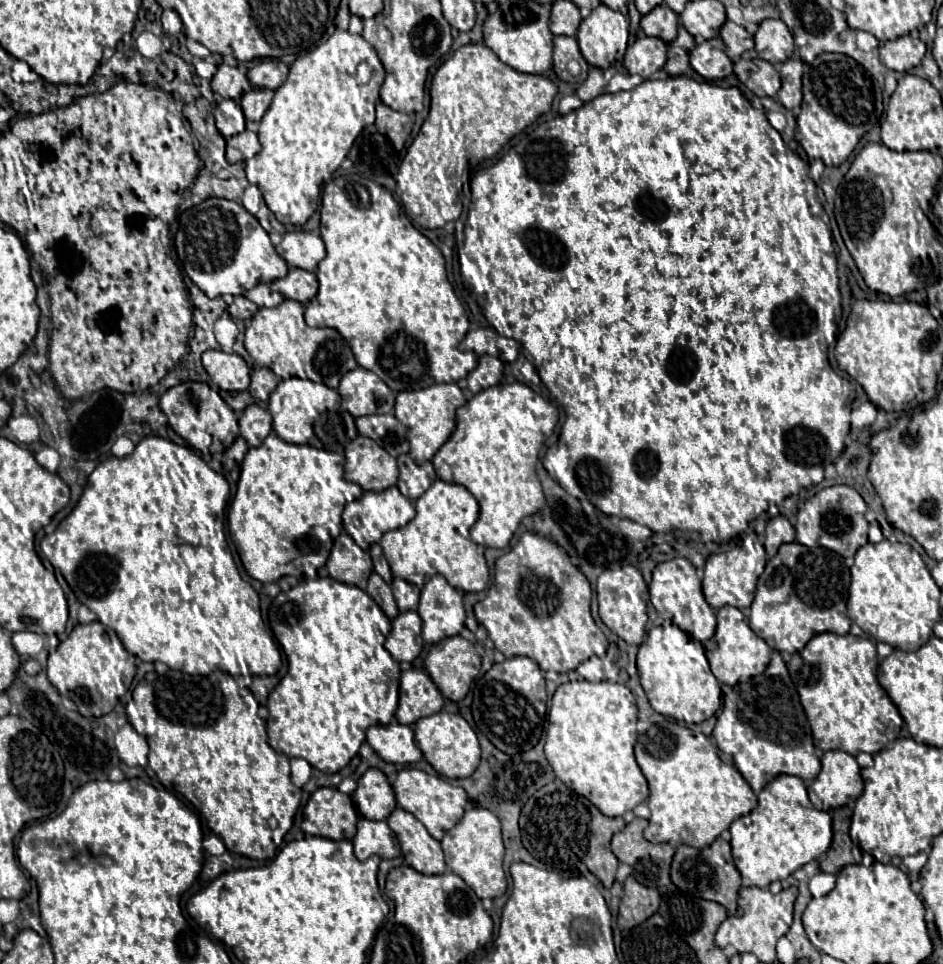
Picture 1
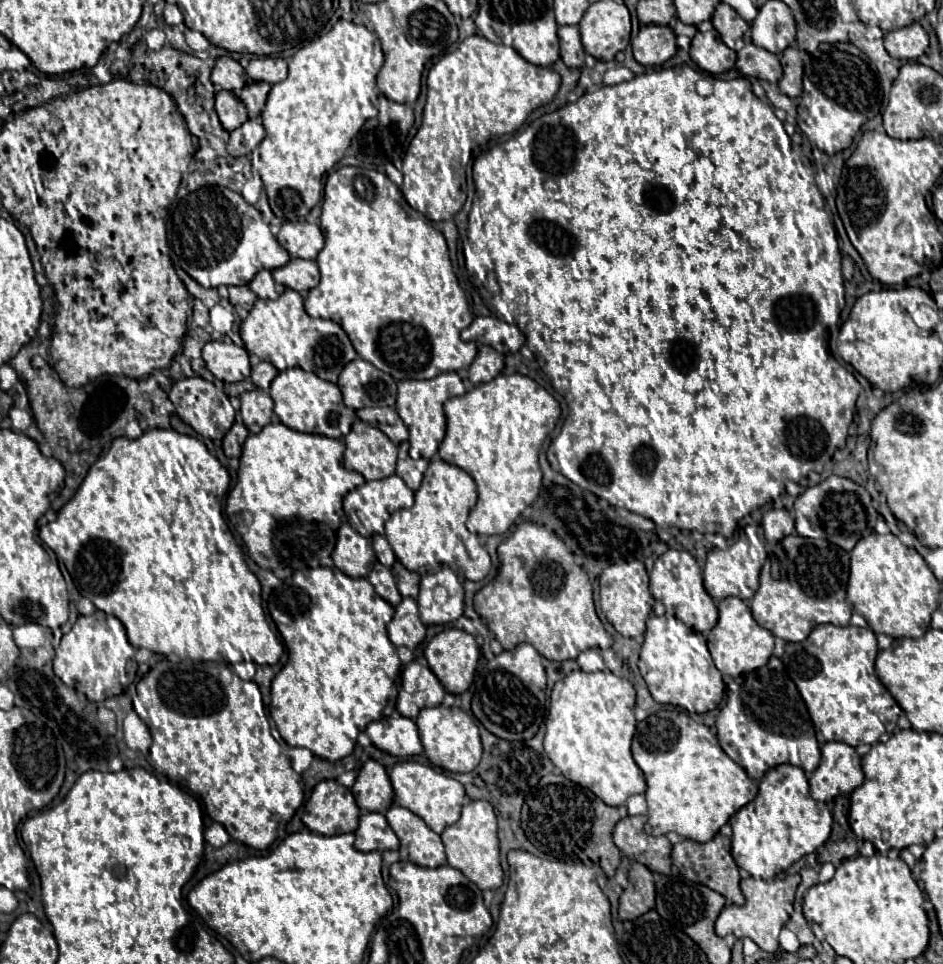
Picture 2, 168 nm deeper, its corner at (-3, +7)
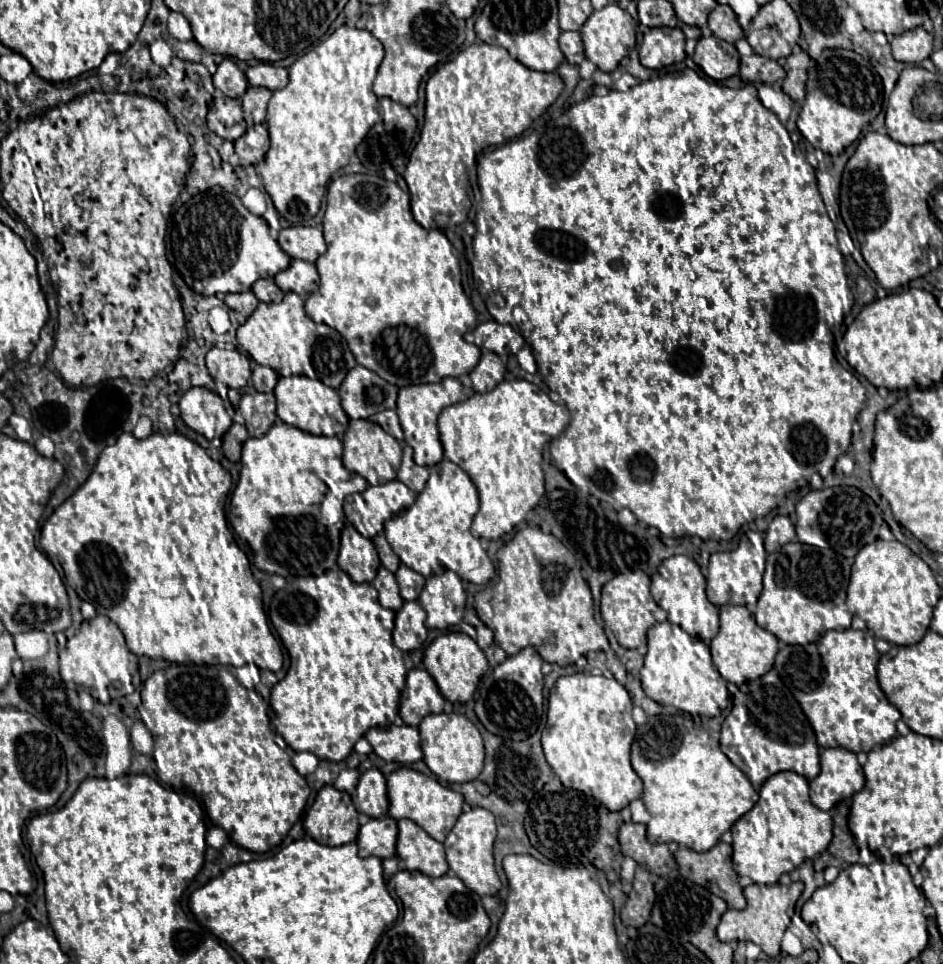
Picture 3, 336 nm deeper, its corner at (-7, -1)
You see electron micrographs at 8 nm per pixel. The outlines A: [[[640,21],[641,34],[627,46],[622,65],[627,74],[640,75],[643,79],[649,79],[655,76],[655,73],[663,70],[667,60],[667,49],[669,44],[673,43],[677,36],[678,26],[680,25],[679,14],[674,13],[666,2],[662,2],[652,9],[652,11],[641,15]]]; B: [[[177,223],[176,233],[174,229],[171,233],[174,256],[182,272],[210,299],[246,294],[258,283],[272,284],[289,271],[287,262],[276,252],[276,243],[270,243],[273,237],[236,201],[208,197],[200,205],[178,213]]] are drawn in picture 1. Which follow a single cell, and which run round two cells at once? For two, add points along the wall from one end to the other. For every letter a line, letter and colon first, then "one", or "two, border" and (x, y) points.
A: two, border (641, 33), (662, 38), (668, 44)
B: one

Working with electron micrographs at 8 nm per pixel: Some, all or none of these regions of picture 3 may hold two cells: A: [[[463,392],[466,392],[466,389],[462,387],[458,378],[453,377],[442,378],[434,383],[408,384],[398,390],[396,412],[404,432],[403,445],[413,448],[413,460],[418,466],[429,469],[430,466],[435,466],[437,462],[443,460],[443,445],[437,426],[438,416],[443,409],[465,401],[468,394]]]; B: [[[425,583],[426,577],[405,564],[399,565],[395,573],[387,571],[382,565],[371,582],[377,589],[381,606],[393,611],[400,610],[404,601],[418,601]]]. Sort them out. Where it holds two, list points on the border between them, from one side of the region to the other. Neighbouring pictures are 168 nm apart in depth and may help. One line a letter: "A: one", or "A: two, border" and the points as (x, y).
A: one
B: two, border (394, 573), (400, 597), (403, 601)

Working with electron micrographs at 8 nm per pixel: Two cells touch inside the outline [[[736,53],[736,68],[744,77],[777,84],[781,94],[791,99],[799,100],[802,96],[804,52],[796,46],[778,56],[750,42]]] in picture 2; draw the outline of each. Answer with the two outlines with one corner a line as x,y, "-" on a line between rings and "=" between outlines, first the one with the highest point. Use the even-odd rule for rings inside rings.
751,42
743,46
737,53
736,68
740,74
748,78
758,78
758,80
779,83
783,76
780,57
771,54
764,48
759,48
=
792,46
784,50
779,57
783,76
779,80
778,89
781,94
799,100
803,92
804,52
796,46

